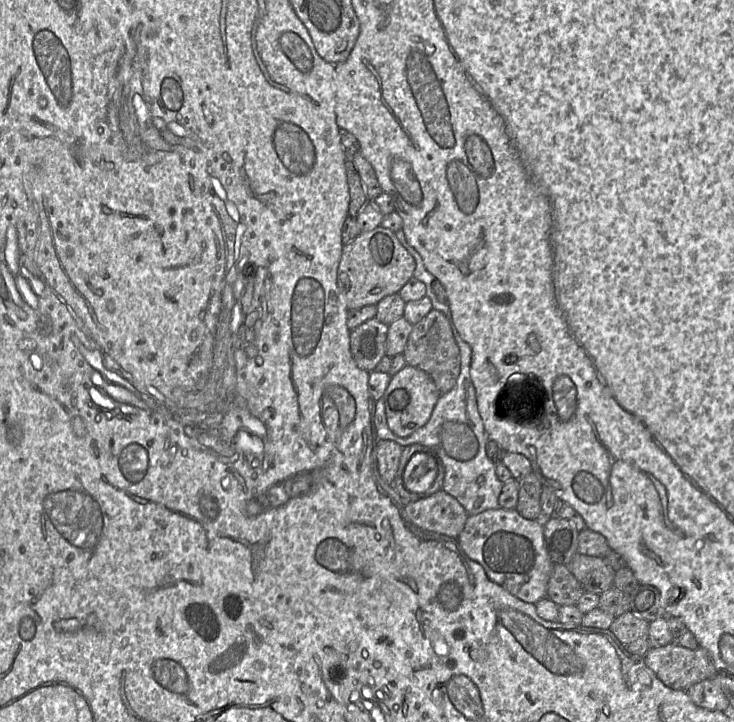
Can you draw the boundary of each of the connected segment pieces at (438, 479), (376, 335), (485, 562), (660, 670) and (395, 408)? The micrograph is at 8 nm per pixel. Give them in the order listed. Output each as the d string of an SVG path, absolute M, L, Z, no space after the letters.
M421 444L403 447L393 487L404 502L416 501L442 490L444 471L439 459L430 448Z
M373 317L350 331L350 351L360 369L372 372L386 355L387 330L388 325Z
M490 509L470 515L457 541L463 552L483 567L492 582L500 585L515 597L533 604L547 597L547 587L554 562L545 544L543 521L526 519L515 509Z
M676 642L650 648L644 662L666 686L677 690L686 691L718 674L707 650L685 648Z
M406 364L391 377L382 397L390 430L400 437L408 437L413 434L428 422L440 396L441 393L433 379L426 372Z

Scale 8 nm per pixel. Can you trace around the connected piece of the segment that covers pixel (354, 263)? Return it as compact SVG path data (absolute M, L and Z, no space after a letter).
M383 226L361 232L354 240L343 245L337 269L337 285L348 310L365 305L376 305L382 298L398 293L413 277L415 260L404 248L395 233Z

